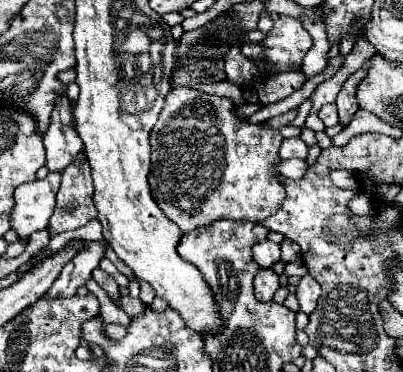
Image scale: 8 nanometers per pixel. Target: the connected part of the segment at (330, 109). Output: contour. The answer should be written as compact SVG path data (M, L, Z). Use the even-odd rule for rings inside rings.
M329 103L322 106L318 117L325 126L335 126L339 122L337 107L335 103Z

